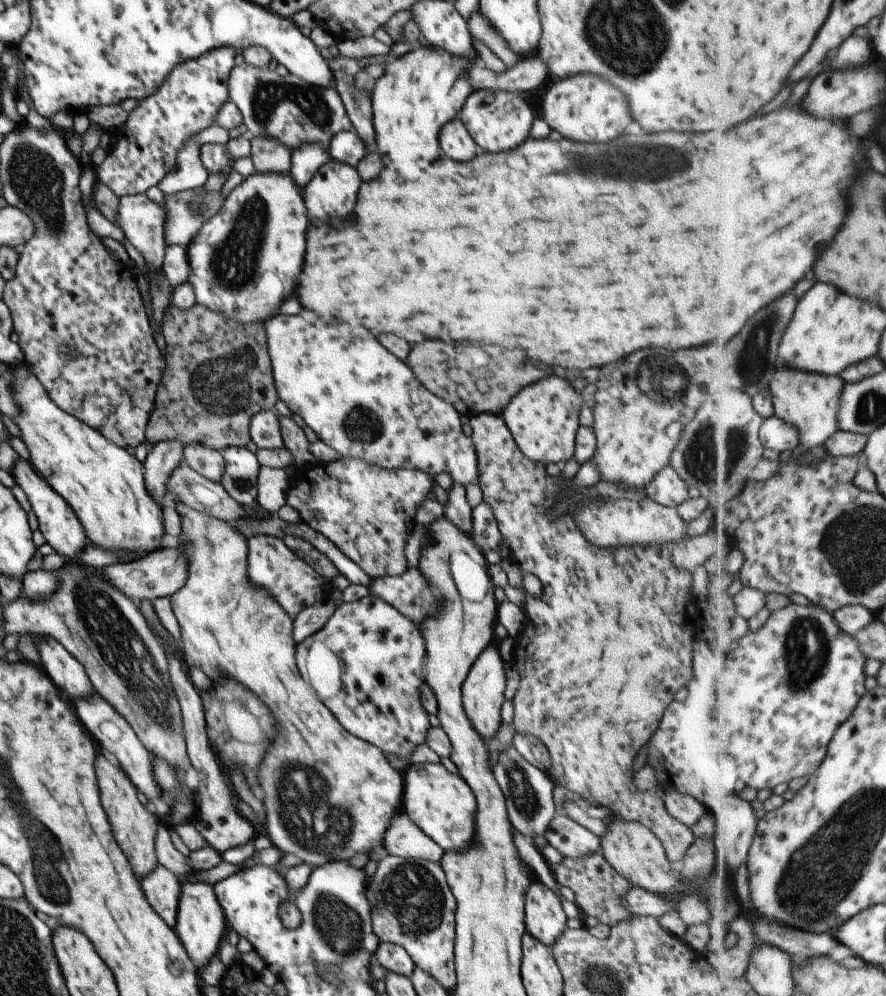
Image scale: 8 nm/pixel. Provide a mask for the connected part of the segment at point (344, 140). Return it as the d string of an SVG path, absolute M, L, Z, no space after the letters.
M353 129L334 134L327 148L331 159L352 167L355 167L358 160L361 160L366 153L364 142Z

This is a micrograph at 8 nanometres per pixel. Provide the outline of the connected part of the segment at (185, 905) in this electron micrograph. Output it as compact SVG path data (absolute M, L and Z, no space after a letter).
M191 869L187 878L180 884L179 896L177 899L176 917L173 929L178 939L181 941L189 960L193 962L196 969L199 970L204 964L207 964L209 958L217 955L219 950L219 940L223 936L226 920L222 908L217 902L214 885L195 880L192 876L198 871Z

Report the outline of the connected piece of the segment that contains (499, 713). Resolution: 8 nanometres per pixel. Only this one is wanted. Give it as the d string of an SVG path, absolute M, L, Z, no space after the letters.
M495 643L489 644L487 648L483 648L483 652L471 664L471 668L467 672L467 678L465 678L465 682L463 682L461 687L463 710L470 720L471 726L473 726L485 742L494 736L504 720L503 663L504 661L499 656Z

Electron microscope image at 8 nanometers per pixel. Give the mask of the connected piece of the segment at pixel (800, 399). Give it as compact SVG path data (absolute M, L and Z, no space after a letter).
M777 366L770 382L776 415L800 430L802 450L811 449L833 436L839 428L838 412L846 380L841 375L807 372Z

